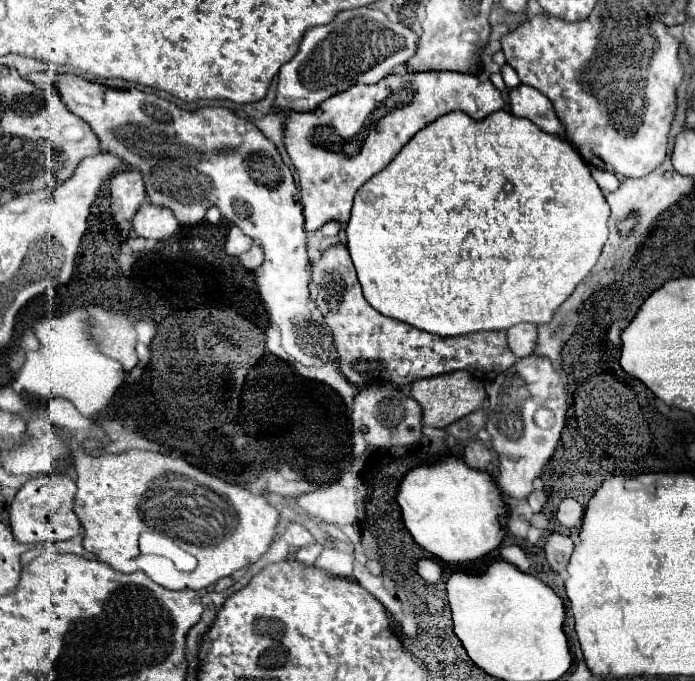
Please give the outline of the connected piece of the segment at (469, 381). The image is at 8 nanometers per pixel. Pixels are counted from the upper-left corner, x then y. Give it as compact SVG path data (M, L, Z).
M449 372L441 376L433 376L427 380L417 380L411 384L411 396L421 404L423 408L423 424L431 428L447 428L449 424L457 422L459 418L471 414L473 410L483 406L483 400L487 398L483 382L475 380L469 372Z

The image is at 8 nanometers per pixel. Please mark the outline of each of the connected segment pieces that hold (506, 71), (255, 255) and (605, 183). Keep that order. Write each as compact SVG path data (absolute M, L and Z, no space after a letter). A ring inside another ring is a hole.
M505 64L505 66L501 68L501 74L503 74L503 80L505 80L507 88L515 88L515 86L519 86L519 84L521 84L521 80L519 80L517 72L515 72L509 64Z
M251 248L247 252L241 254L241 264L247 268L247 270L255 270L257 266L261 266L263 262L263 254L261 254L261 248Z
M589 166L589 170L591 170L591 176L595 178L595 182L599 184L599 188L601 188L603 194L609 194L609 192L613 192L613 190L619 188L619 180L617 180L615 174L609 174L609 172L593 168L593 166Z

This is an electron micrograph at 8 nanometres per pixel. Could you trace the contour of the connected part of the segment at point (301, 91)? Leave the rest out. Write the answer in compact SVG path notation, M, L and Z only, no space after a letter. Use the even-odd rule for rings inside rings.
M375 8L343 10L331 24L307 30L295 58L281 66L275 106L285 112L309 112L353 84L377 84L391 70L413 58L417 42L419 36L411 28L389 22L389 18Z

